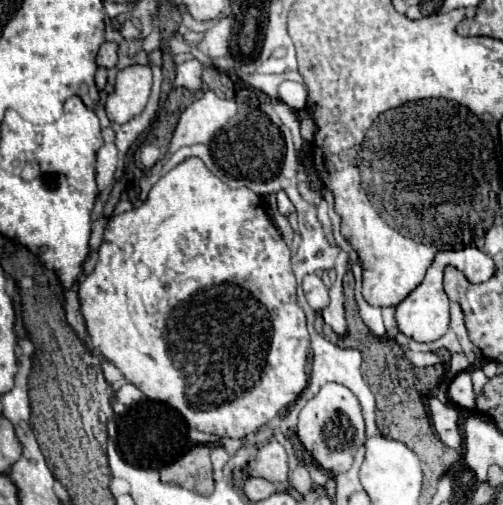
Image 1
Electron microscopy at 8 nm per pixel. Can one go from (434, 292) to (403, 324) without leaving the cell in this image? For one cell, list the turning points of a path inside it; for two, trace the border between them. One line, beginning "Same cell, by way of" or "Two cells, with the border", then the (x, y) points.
Same cell, by way of (427, 309)

